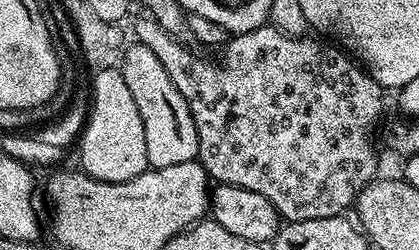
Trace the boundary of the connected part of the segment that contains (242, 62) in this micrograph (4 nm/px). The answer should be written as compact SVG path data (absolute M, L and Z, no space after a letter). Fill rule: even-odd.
M144 18L137 23L136 42L147 45L147 49L151 49L155 57L159 57L159 65L167 69L167 77L171 77L175 89L183 93L183 101L187 101L199 137L197 159L214 184L251 189L251 193L263 193L263 197L267 197L267 201L275 205L277 214L282 220L294 223L295 221L315 221L319 217L345 215L348 207L350 210L356 204L357 192L378 178L377 147L373 144L373 130L376 129L377 122L379 122L378 127L382 122L381 114L385 111L386 92L372 79L369 72L360 63L350 58L340 46L329 41L321 41L325 43L317 44L315 40L309 39L310 37L285 35L282 31L276 31L272 25L266 25L236 36L237 51L227 52L225 63L217 64L209 59L200 59L195 52L188 51L180 38L174 38L165 32L154 18Z

